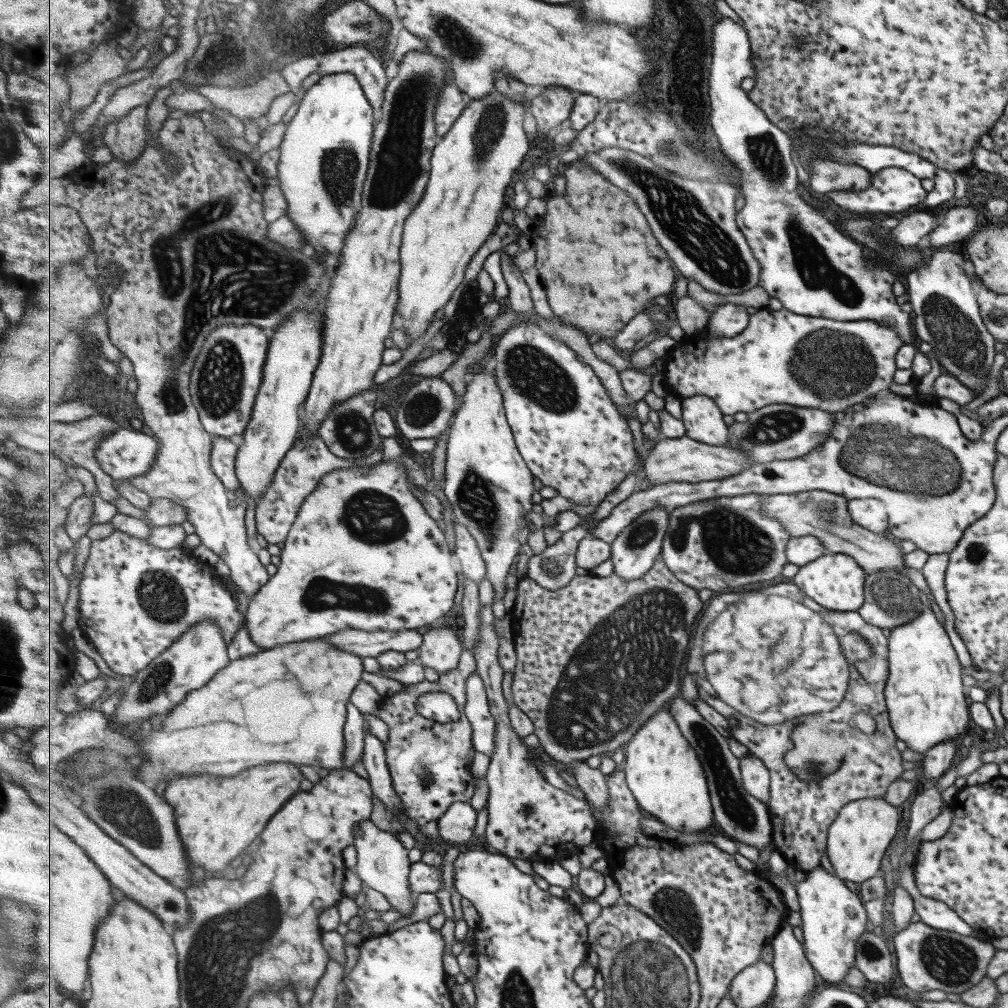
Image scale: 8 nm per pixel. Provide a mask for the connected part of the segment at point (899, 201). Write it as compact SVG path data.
M888 167L873 173L869 187L859 192L853 190L831 190L827 192L828 197L843 210L857 214L891 214L907 210L915 204L921 203L925 198L925 189L921 187L920 180L912 176L903 168Z

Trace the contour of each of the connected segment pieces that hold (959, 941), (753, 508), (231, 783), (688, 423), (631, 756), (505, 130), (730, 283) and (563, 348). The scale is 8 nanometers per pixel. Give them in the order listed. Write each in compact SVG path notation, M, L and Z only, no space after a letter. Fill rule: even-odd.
M921 921L909 922L893 937L897 972L907 988L919 993L926 990L943 990L958 994L977 984L985 976L985 967L994 955L987 940L963 936L956 932L935 929Z
M745 494L672 509L662 562L679 580L697 590L735 592L735 588L782 577L784 565L789 564L786 547L792 537L779 521L765 515L763 501L767 497L769 495Z
M267 763L263 766L249 768L247 772L241 772L239 776L223 777L213 774L203 776L187 776L187 778L173 778L167 782L164 796L175 809L177 828L183 839L185 851L191 864L197 864L206 871L206 874L221 875L233 858L244 854L251 843L259 838L267 823L278 814L279 810L301 791L305 776L299 766L291 763Z
M695 395L683 398L683 422L687 436L697 442L723 446L728 444L729 426L725 413L713 398Z
M669 708L653 715L625 747L626 780L643 810L681 834L709 830L716 820L706 772Z
M495 90L485 99L471 101L453 128L434 148L432 174L423 199L405 223L403 246L400 251L402 275L399 279L399 303L397 316L402 319L402 331L413 340L427 334L433 321L438 318L459 286L465 282L467 266L479 248L491 238L499 224L499 214L505 202L505 190L509 188L515 170L521 166L529 152L529 136L523 130L523 118L529 104L512 102L507 94Z
M619 146L605 147L591 154L580 150L579 155L580 160L585 160L603 178L629 192L685 278L693 278L709 292L723 295L743 294L759 285L763 268L736 220L735 200L743 194L741 188L724 182L689 180L655 164L645 155Z
M530 320L525 325L513 326L509 328L504 335L502 335L497 342L497 346L494 348L494 356L496 360L495 375L497 375L497 383L499 383L499 389L503 393L503 399L505 399L505 408L509 424L514 429L514 437L518 444L519 450L523 455L523 458L531 468L535 477L538 477L542 484L545 486L551 486L558 491L559 496L563 496L567 499L571 499L579 506L597 506L600 505L605 499L606 495L615 492L621 482L625 482L625 479L629 474L640 474L645 466L644 457L639 456L637 452L637 446L635 446L635 436L631 432L631 426L627 419L621 415L619 408L608 390L605 388L601 378L597 376L593 366L587 362L585 358L579 352L575 352L575 349L571 346L567 346L565 342L559 342L555 338L551 338L543 328L539 328L537 325L533 325Z

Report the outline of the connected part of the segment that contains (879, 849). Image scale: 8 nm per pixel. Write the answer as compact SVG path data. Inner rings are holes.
M882 798L855 800L843 806L827 831L827 860L833 867L834 875L842 881L849 880L859 885L879 874L881 857L898 826L897 808Z

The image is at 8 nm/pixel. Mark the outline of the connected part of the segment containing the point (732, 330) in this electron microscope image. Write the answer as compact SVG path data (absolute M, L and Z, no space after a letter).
M723 304L712 314L707 328L713 338L739 336L753 322L753 316L747 312L747 306Z

